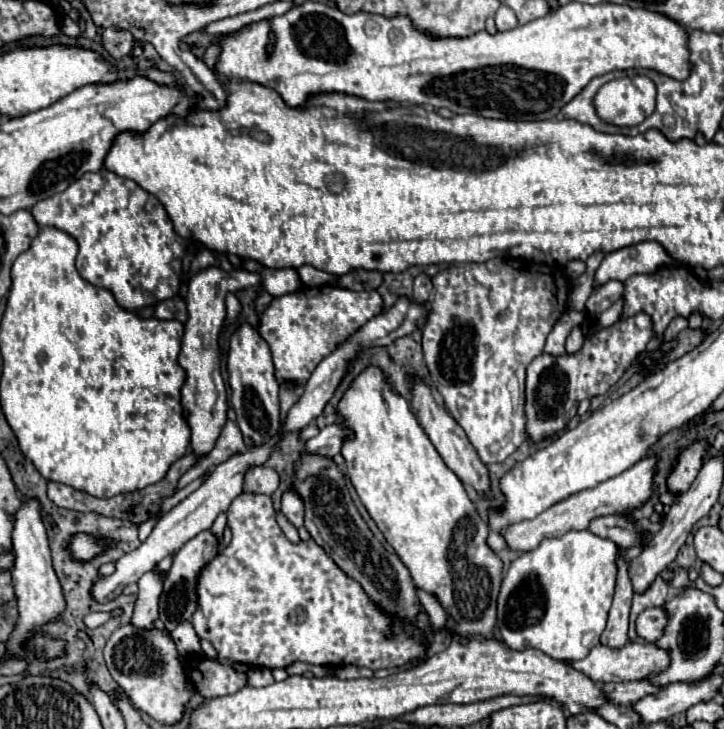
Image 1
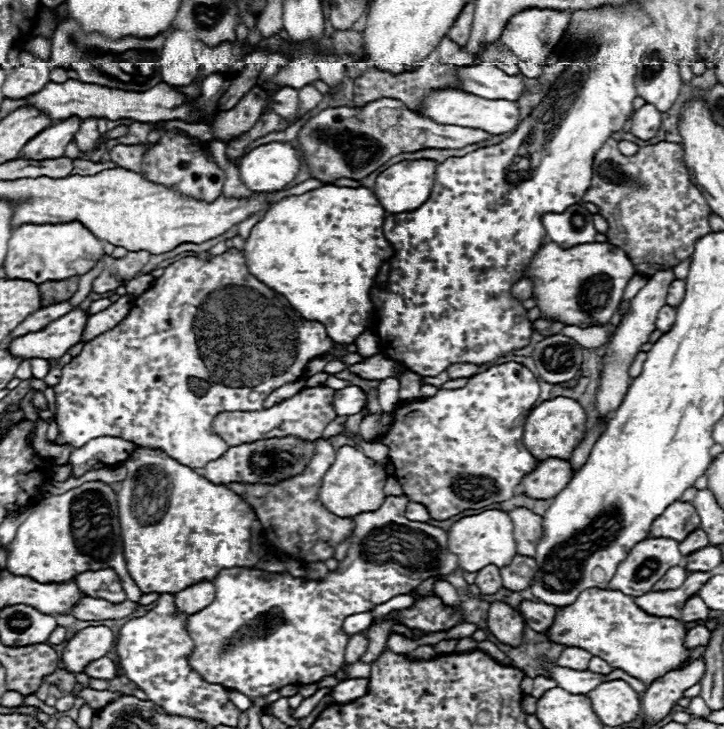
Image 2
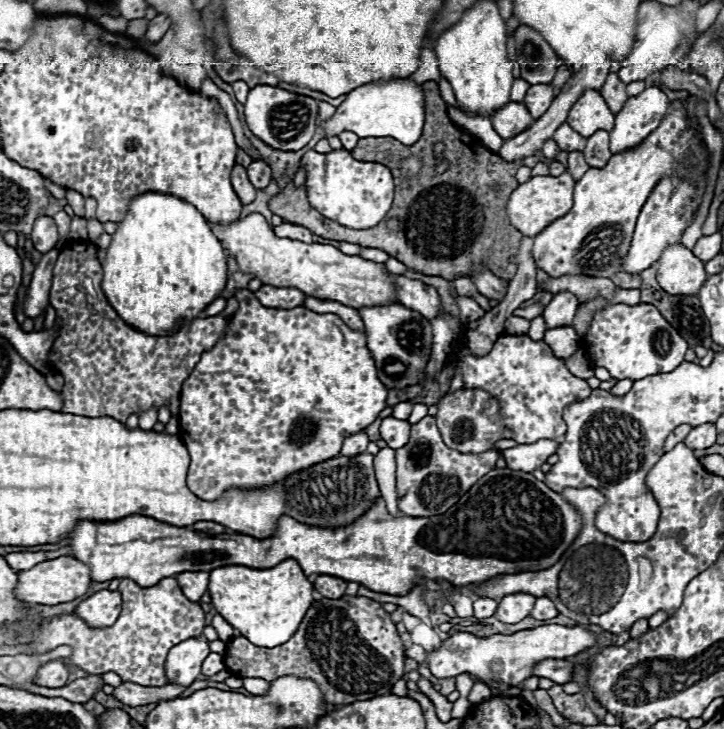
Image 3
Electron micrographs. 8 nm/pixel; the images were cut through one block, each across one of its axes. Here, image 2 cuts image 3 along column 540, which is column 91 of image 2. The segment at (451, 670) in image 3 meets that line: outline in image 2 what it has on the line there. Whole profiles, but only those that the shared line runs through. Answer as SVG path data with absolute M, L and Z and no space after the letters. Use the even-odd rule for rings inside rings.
M88 626L76 632L64 646L62 662L68 672L84 672L88 662L106 656L114 646L114 634L106 626Z

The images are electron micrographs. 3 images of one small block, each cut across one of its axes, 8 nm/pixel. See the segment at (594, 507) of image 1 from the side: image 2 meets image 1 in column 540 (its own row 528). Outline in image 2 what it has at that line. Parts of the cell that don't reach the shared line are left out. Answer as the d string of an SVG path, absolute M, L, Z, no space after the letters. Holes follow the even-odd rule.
M514 508L508 512L514 524L516 552L522 556L536 556L536 542L542 532L542 516L534 514L528 508Z

